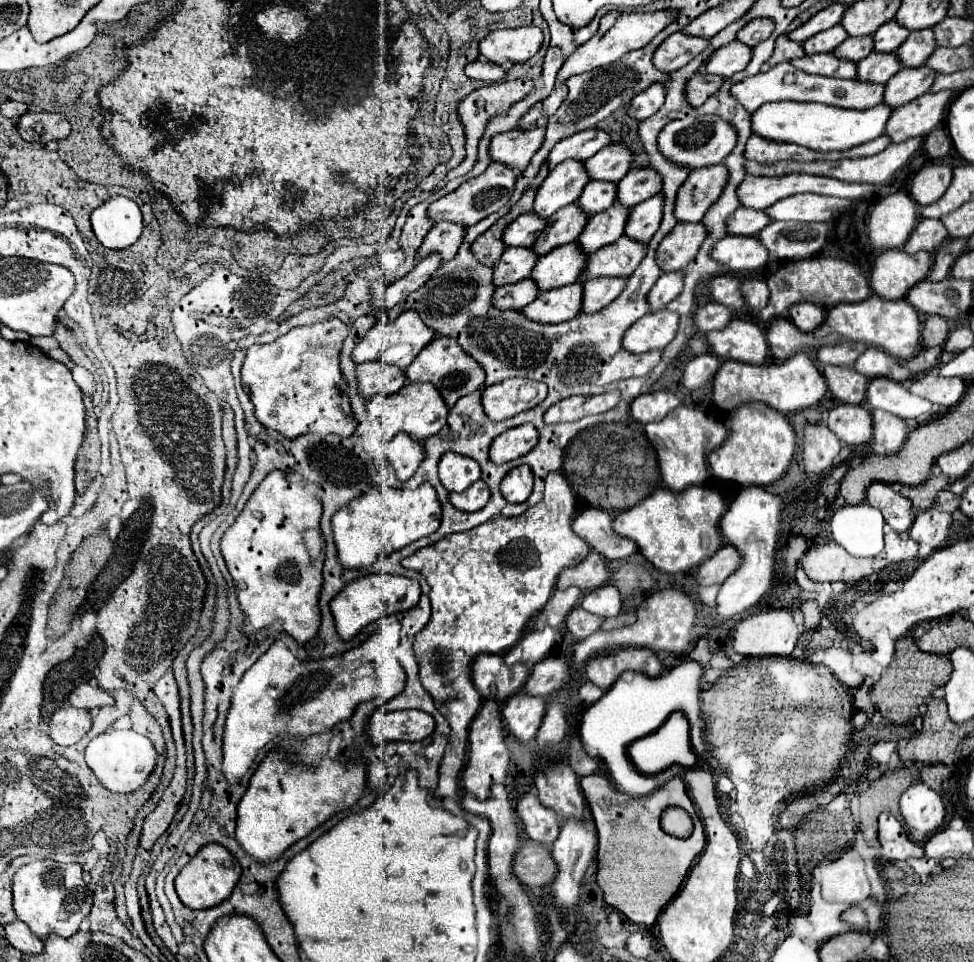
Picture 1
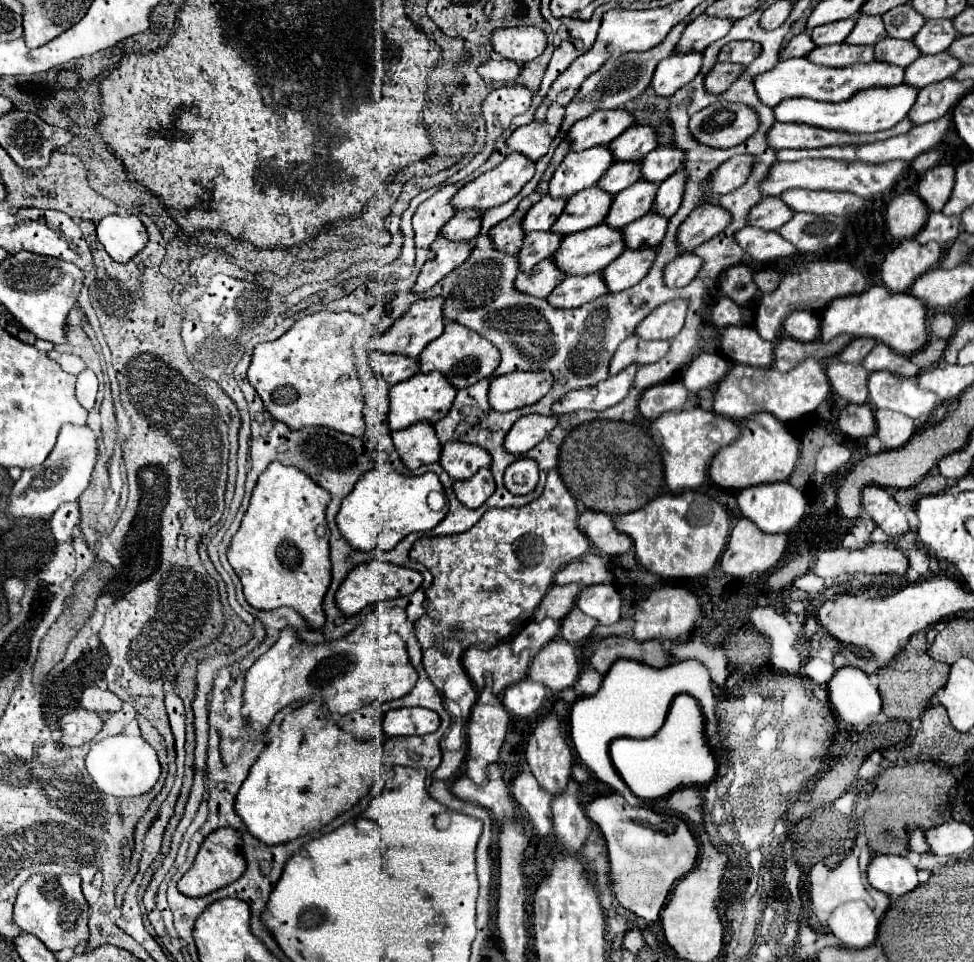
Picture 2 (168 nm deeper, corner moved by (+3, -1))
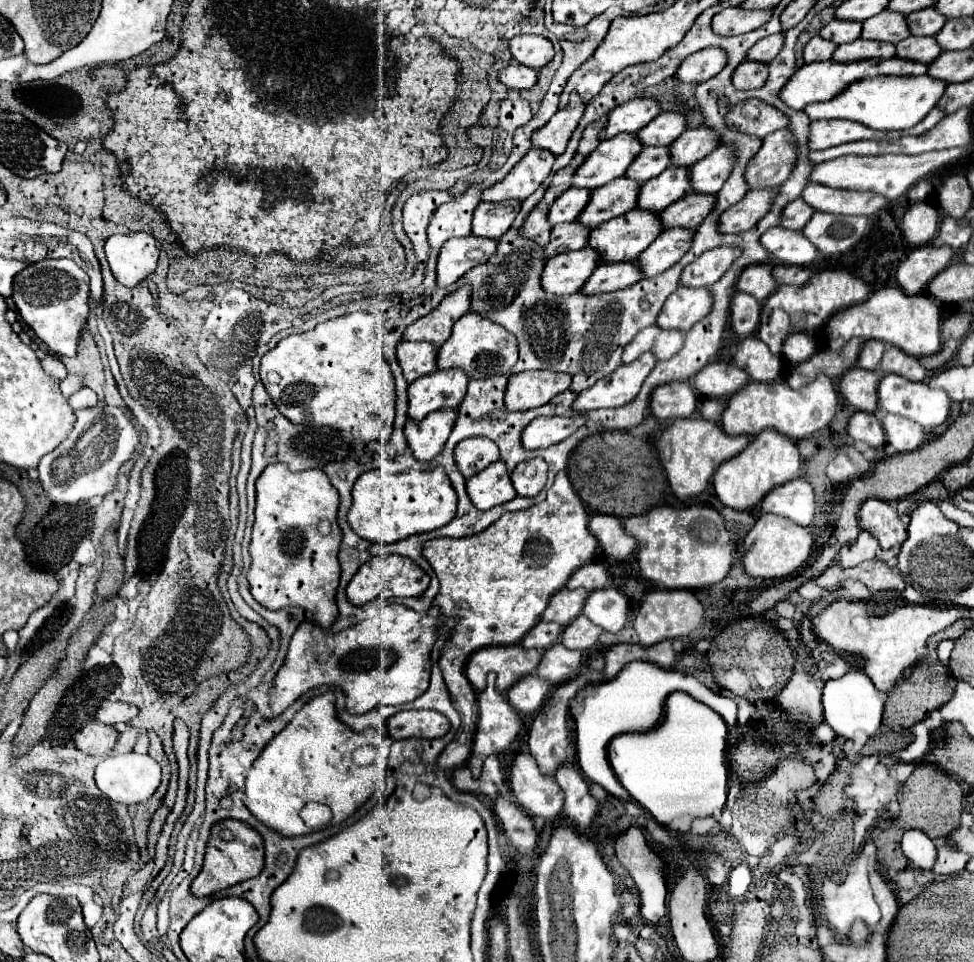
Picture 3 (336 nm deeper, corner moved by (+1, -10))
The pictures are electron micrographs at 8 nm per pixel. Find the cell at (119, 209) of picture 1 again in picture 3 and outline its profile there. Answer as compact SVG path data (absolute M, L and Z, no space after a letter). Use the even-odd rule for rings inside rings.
M144 231L110 235L104 251L114 277L126 287L138 285L156 269L158 245L156 239Z

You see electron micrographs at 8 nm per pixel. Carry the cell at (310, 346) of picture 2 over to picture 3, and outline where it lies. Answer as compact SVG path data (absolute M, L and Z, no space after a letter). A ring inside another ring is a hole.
M350 313L336 319L328 319L316 325L312 331L290 335L270 349L260 361L260 381L280 413L294 425L318 425L342 431L352 431L356 439L374 441L390 437L394 421L394 377L378 347L376 335L380 333L378 319L370 313Z

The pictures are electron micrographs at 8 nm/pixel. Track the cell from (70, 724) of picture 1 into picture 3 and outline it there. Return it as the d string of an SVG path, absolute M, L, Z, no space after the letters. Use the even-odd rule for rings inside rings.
M100 721L86 723L72 737L74 745L86 755L104 755L114 747L116 739L118 739L118 731L112 725L104 725Z

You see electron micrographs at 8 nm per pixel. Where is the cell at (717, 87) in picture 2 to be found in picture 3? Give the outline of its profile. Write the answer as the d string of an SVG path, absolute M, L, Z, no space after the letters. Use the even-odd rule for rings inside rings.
M744 61L736 67L732 75L732 83L736 89L760 89L768 77L768 65L758 61Z

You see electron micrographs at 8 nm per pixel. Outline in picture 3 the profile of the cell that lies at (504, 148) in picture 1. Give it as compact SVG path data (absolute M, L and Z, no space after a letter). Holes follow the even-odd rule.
M576 93L570 95L570 107L564 107L556 111L556 115L540 129L532 133L532 147L534 149L550 149L554 155L562 155L566 149L566 143L576 129L582 113L584 113L584 103Z

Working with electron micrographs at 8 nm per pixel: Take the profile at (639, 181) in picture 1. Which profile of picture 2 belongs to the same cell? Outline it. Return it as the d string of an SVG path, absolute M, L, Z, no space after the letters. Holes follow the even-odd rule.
M674 144L658 146L654 148L644 160L642 160L642 178L652 180L652 182L664 182L676 168L682 166L686 160L686 152L676 148Z

